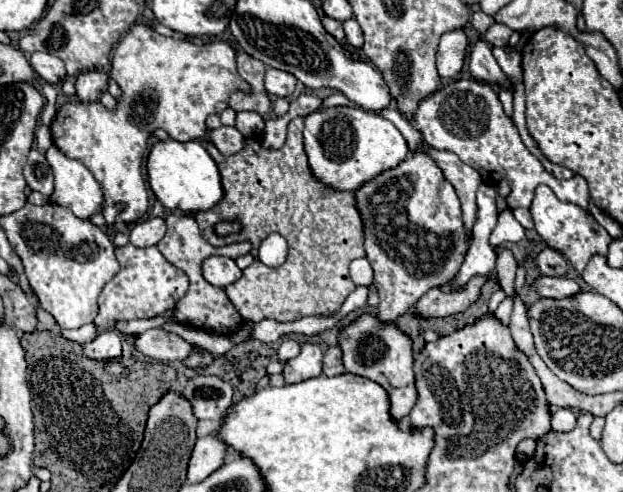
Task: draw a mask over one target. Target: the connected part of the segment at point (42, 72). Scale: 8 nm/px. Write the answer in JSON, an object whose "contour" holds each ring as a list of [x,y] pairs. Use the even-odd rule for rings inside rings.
{"contour":[[[33,52],[29,58],[33,70],[49,84],[57,86],[61,84],[67,74],[65,74],[65,64],[61,62],[61,58],[53,56],[53,54],[45,54],[45,52]]]}

